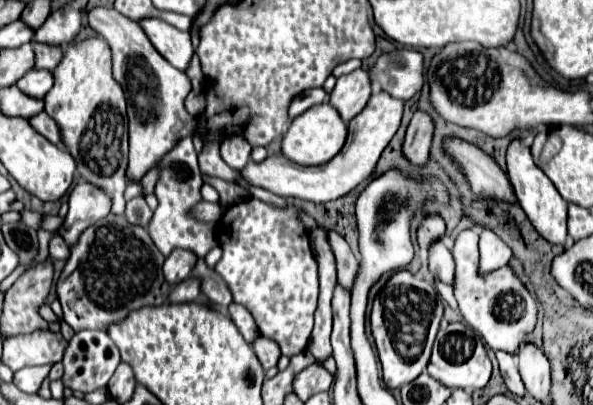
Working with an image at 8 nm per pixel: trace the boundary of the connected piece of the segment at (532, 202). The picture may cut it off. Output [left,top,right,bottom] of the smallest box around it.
[507,139,567,245]

